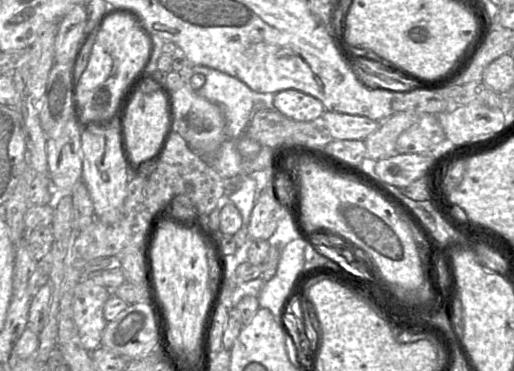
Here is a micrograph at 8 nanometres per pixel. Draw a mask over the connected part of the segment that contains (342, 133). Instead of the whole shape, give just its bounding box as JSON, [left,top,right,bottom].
[322,111,380,140]

